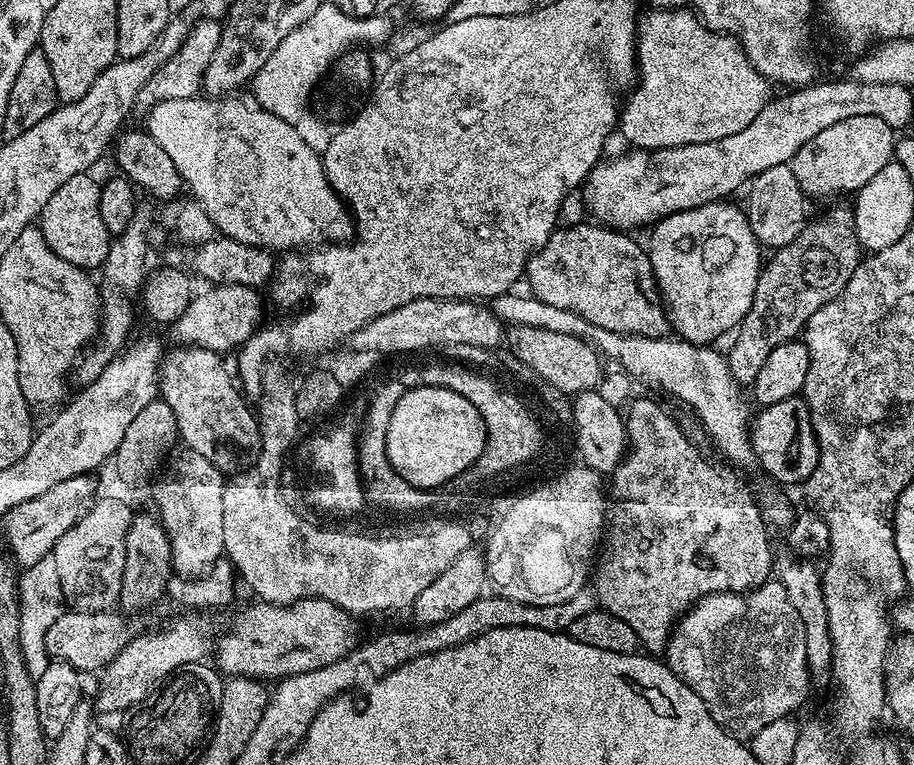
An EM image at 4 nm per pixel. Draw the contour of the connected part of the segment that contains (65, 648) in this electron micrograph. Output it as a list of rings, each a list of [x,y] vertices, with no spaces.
[[[65,610],[58,622],[48,629],[45,648],[52,660],[65,660],[81,674],[99,673],[108,667],[110,661],[127,646],[134,636],[134,630],[123,620],[119,611],[74,612]]]

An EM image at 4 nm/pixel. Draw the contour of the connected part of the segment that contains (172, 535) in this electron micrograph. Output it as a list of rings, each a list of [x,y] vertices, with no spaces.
[[[187,450],[178,452],[167,461],[166,467],[159,473],[158,479],[151,485],[151,488],[153,487],[152,500],[156,503],[155,515],[169,538],[172,551],[171,571],[183,578],[191,578],[203,575],[217,559],[224,556],[222,494],[226,476],[225,473],[217,470],[214,462],[202,458],[202,454],[194,454]]]

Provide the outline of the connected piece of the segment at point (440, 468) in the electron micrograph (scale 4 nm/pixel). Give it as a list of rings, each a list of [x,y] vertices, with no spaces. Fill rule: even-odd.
[[[410,388],[405,390],[402,398],[398,398],[398,406],[394,406],[394,414],[390,414],[390,430],[386,430],[386,454],[390,458],[393,468],[399,472],[401,478],[421,490],[439,490],[444,484],[454,479],[456,475],[462,475],[463,472],[470,467],[482,454],[482,450],[486,446],[488,435],[486,434],[486,426],[482,422],[482,414],[478,414],[478,410],[472,403],[466,402],[466,398],[462,398],[462,394],[458,394],[454,390],[446,390],[445,388]]]

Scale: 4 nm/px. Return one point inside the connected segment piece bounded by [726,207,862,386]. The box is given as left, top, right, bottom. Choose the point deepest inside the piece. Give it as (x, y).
(799, 278)

